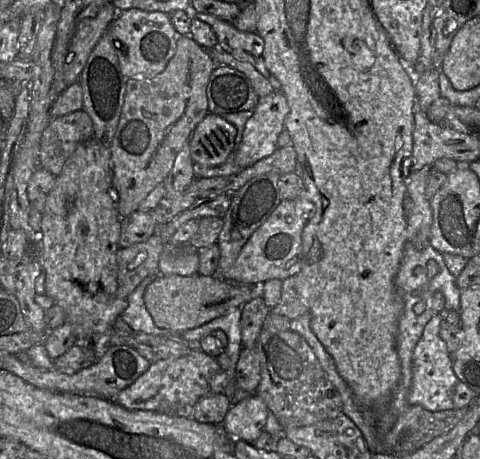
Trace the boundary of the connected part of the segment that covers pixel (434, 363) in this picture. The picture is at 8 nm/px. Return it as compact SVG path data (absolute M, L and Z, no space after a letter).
M442 312L433 316L426 324L412 354L412 382L408 392L408 404L420 405L432 412L455 408L452 393L455 385L459 382L447 345L439 335L443 315Z

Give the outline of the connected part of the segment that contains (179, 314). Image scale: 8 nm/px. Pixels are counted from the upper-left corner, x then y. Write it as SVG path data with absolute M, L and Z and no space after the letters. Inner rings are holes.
M158 275L144 292L145 306L155 325L173 333L182 334L197 328L230 310L242 307L261 295L261 286L232 283L219 276Z

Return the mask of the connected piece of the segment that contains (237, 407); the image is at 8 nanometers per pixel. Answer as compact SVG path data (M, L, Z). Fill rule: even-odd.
M252 393L232 404L222 423L229 436L253 443L264 430L269 410L257 394Z

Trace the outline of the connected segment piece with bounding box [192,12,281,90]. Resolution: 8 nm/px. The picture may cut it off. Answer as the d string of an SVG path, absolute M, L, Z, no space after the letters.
M194 12L193 17L208 24L216 34L221 50L232 54L239 60L250 63L273 86L281 90L280 82L269 72L263 58L264 40L256 32L244 32L236 29L232 23L217 18L214 15Z

